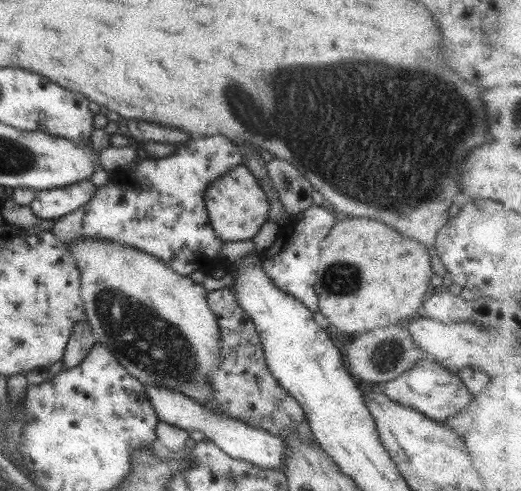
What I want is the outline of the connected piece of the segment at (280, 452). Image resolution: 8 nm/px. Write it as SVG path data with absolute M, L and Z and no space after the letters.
M146 385L145 393L158 421L174 425L187 433L193 430L194 432L201 432L204 439L212 441L230 458L247 462L262 470L276 469L280 471L283 468L289 448L284 444L281 437L274 436L262 430L261 427L252 427L239 420L214 414L210 408L206 408L198 402L192 402L193 398L188 395L168 387Z

